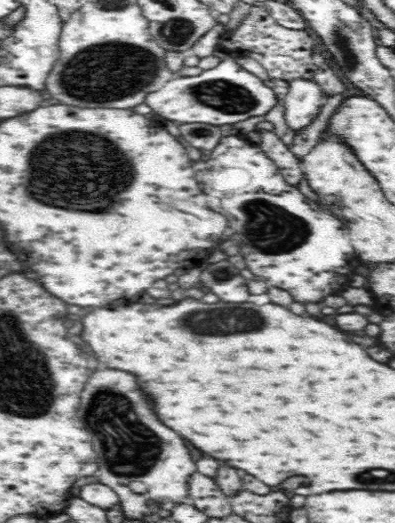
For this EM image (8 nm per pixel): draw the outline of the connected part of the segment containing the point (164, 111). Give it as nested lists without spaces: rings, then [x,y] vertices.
[[[216,49],[214,54],[221,60],[216,67],[203,70],[197,76],[175,76],[160,90],[151,93],[145,99],[145,104],[153,112],[164,116],[166,120],[180,122],[180,124],[204,122],[212,126],[234,125],[254,116],[269,114],[278,104],[275,90],[268,88],[254,73],[236,63],[234,54],[219,49]]]

